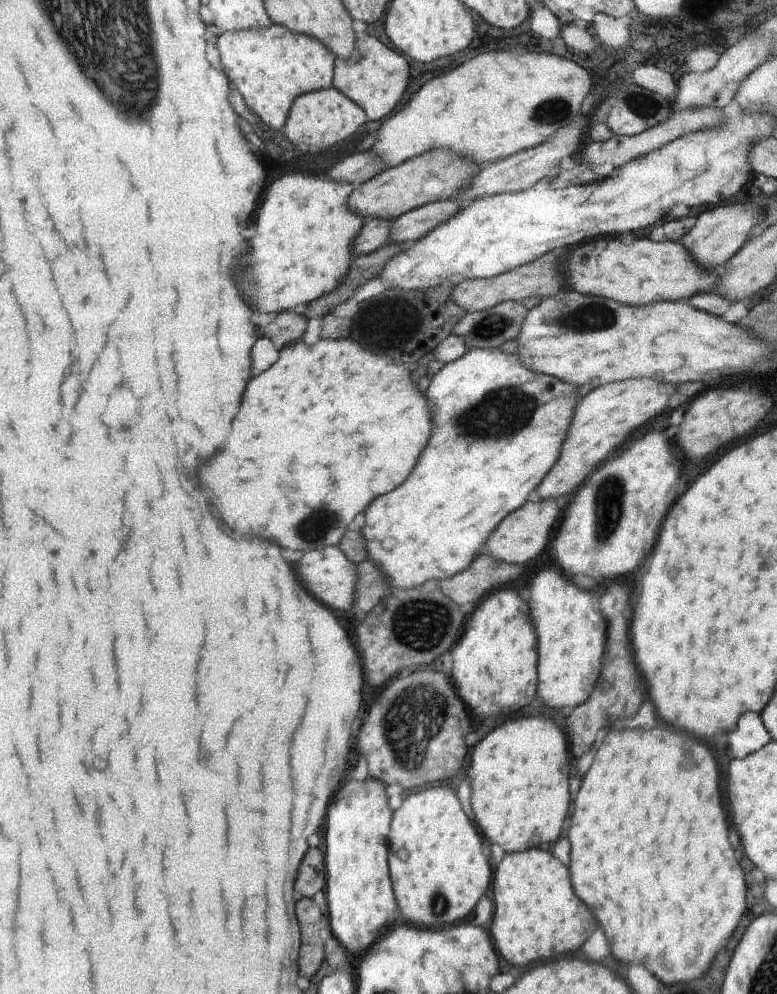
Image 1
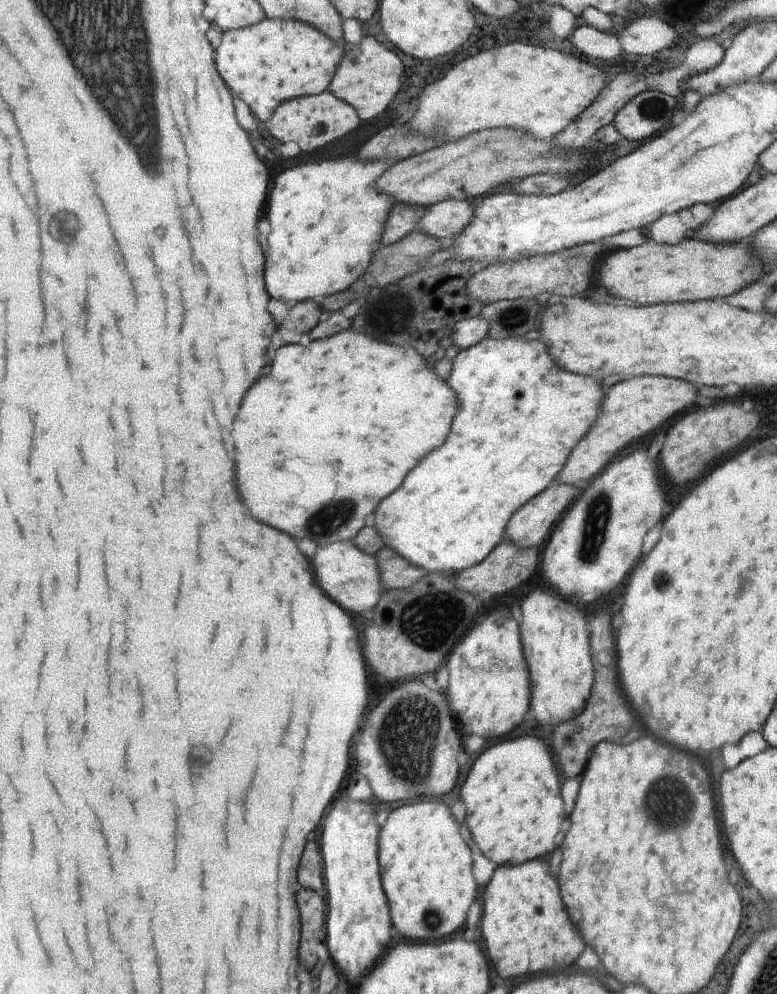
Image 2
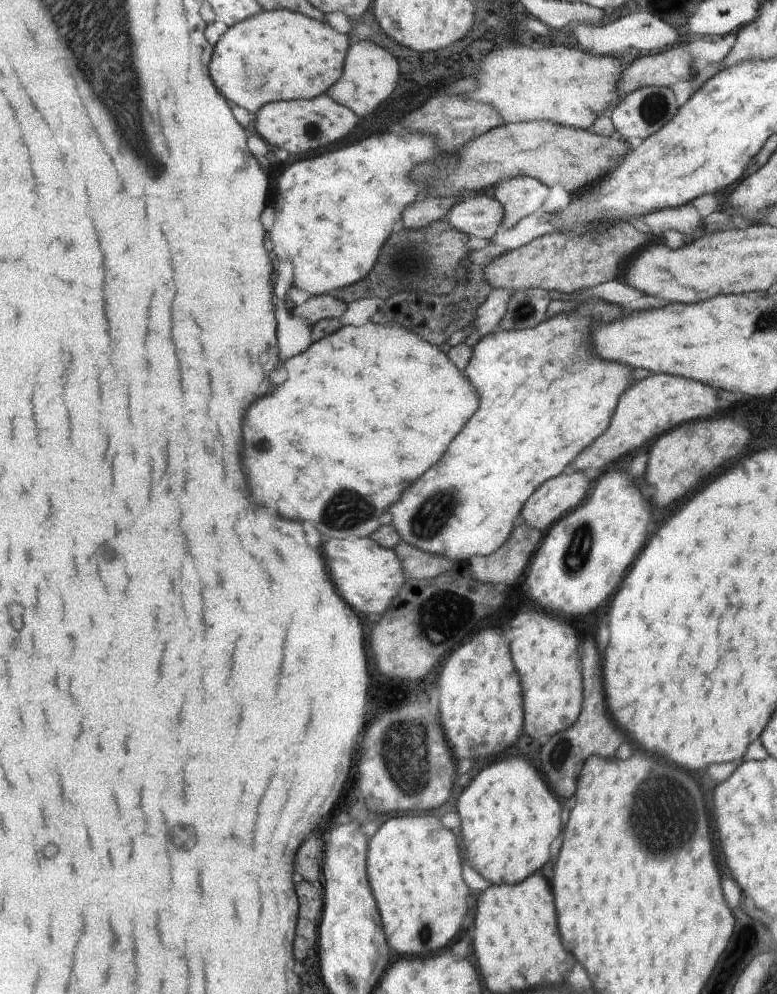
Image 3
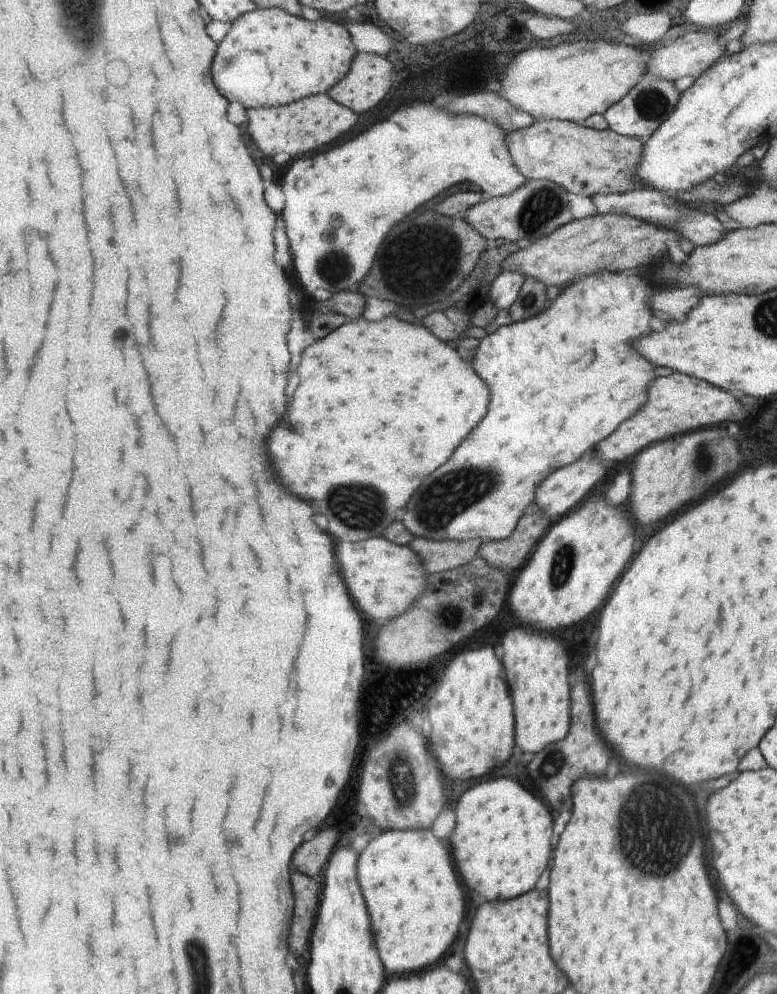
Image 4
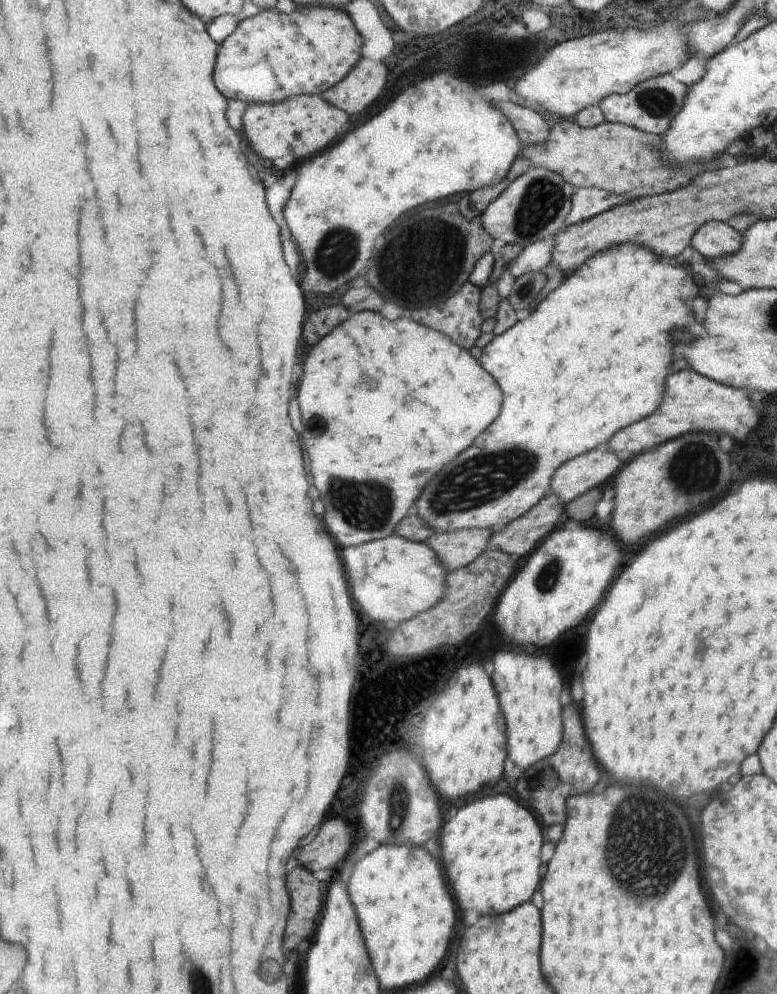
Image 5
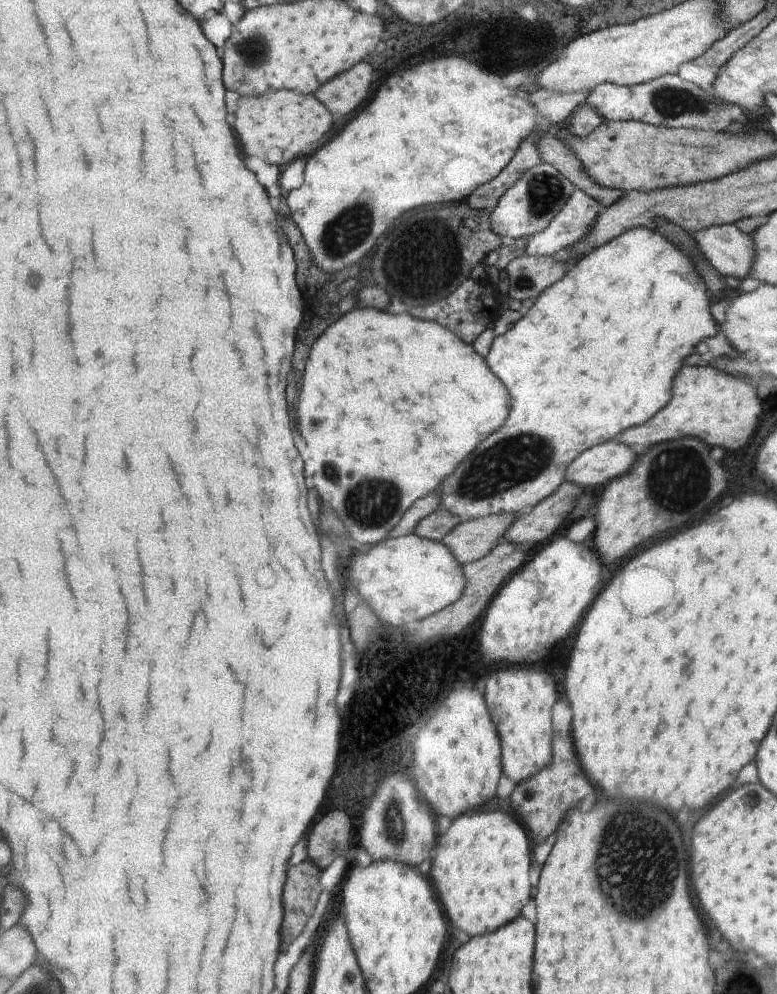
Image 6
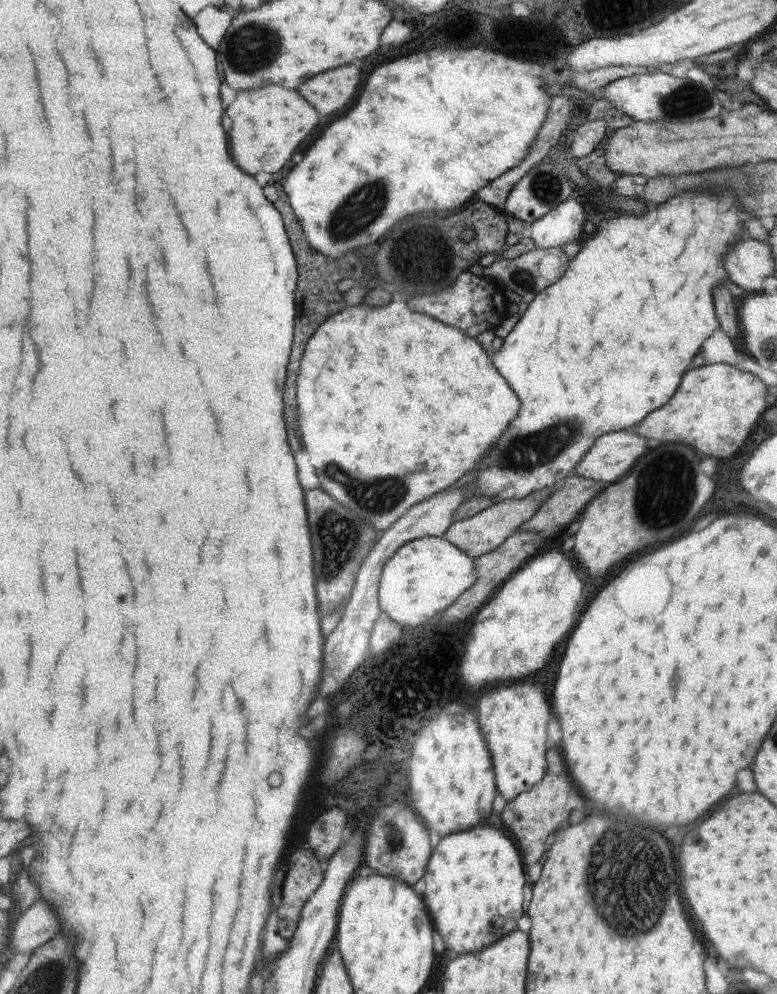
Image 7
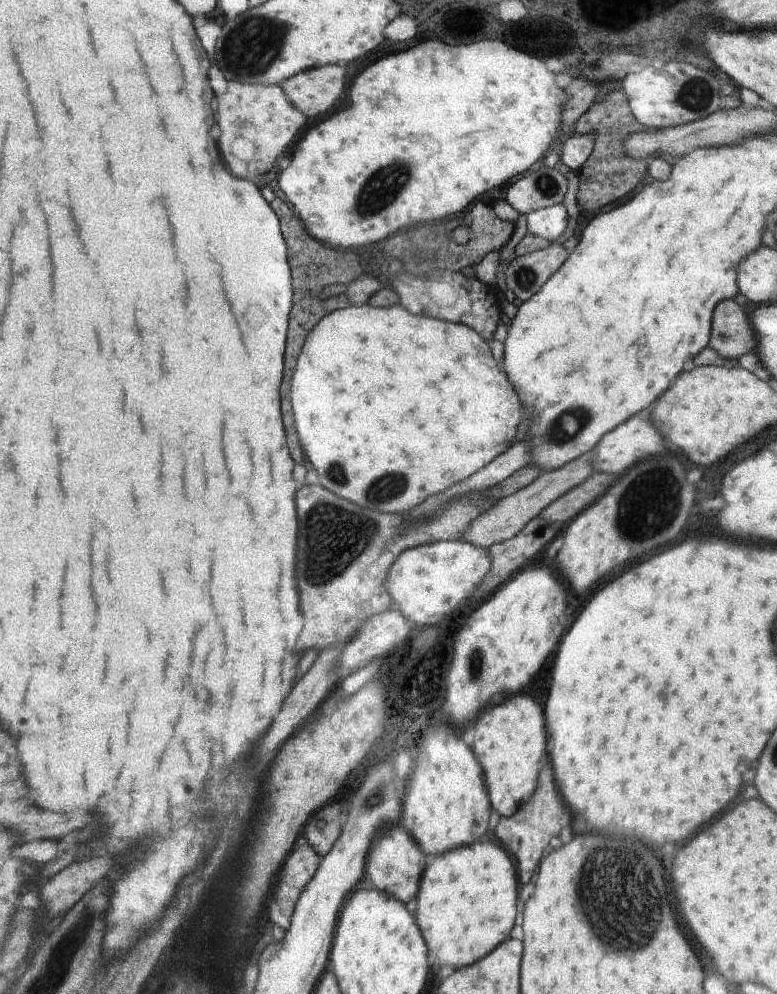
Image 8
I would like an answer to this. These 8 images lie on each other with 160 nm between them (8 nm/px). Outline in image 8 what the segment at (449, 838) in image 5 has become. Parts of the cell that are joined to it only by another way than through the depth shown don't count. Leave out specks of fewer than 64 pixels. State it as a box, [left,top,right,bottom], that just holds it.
[413,840,519,969]

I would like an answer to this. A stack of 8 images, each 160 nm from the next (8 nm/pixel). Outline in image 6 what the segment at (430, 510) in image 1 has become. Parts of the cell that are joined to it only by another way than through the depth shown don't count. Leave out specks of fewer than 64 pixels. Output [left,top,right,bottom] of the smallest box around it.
[437,227,719,520]

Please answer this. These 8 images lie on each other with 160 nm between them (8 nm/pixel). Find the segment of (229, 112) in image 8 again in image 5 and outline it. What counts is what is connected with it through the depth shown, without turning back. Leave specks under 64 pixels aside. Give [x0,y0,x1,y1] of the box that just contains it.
[244,95,372,162]

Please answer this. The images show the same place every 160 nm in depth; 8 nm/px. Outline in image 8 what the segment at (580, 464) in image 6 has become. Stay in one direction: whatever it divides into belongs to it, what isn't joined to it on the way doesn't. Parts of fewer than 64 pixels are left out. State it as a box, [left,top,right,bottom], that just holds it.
[592,412,666,473]

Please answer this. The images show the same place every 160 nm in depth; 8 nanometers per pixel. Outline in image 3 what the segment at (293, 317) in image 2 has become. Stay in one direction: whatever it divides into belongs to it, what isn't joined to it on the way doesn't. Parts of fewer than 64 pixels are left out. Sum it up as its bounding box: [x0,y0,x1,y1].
[293,295,347,326]

